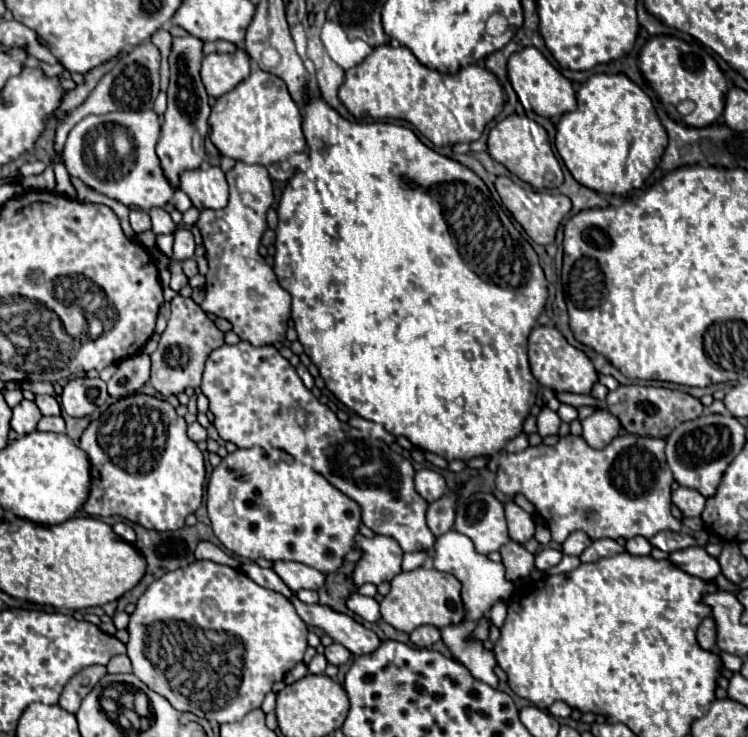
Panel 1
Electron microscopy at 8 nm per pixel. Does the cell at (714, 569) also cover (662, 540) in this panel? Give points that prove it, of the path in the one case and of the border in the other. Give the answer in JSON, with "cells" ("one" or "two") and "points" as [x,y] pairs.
{"cells":"two","points":[[669,553],[676,552],[677,550],[690,549],[691,546],[705,547]]}

